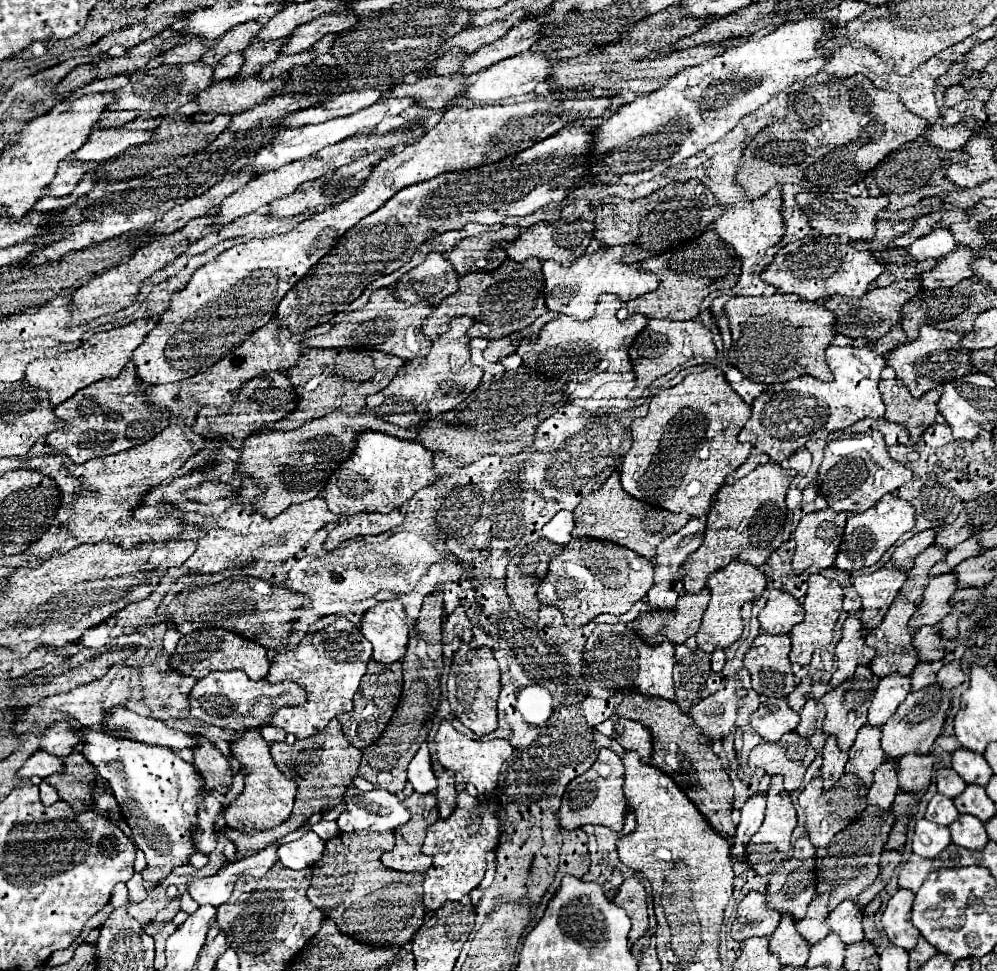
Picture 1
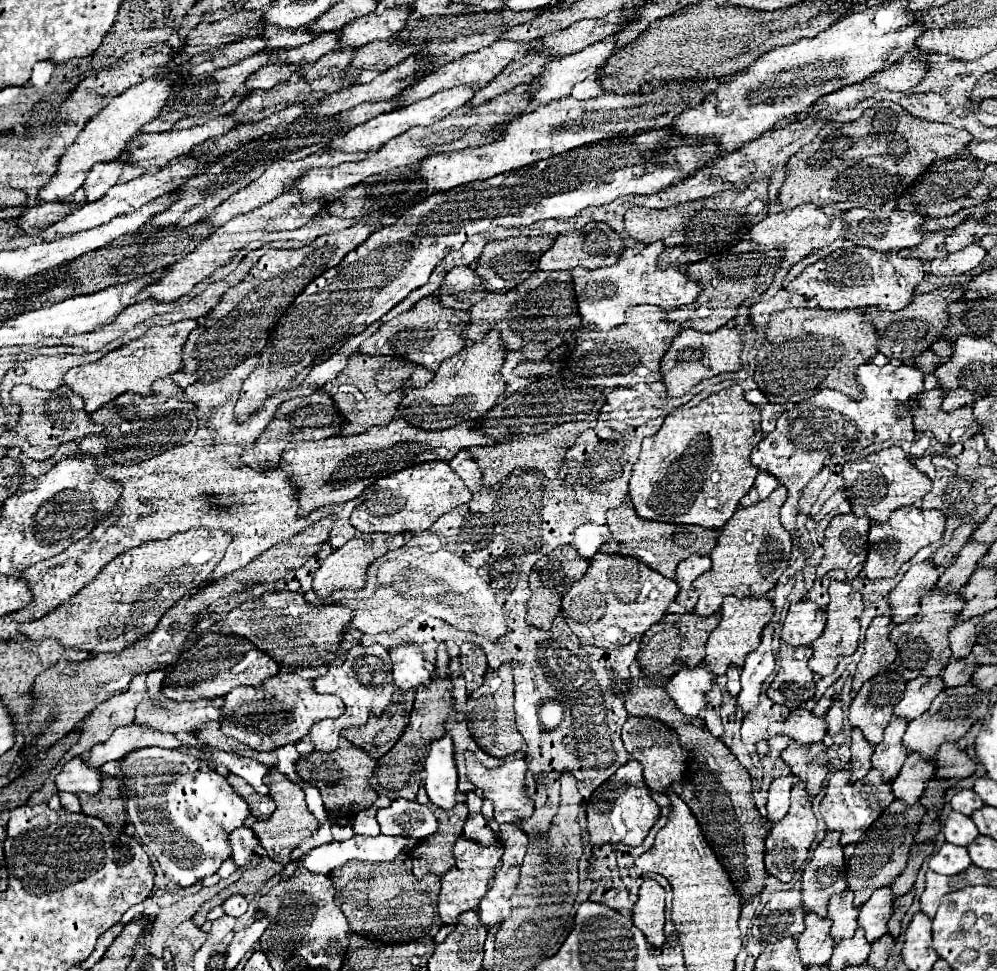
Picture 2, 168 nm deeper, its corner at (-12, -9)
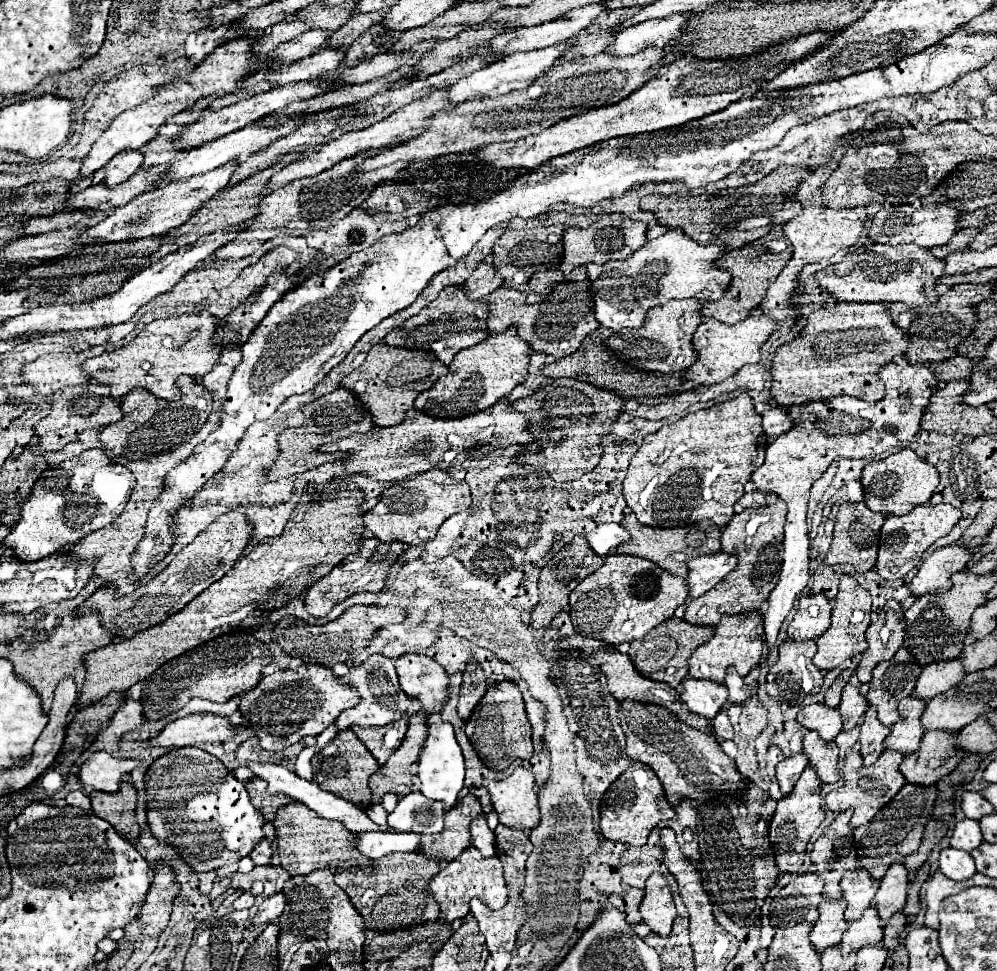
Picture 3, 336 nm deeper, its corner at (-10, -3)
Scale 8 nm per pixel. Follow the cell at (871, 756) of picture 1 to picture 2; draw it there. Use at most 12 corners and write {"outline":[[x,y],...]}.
{"outline":[[894,717],[874,747],[872,767],[886,783],[896,779],[908,751],[908,721]]}

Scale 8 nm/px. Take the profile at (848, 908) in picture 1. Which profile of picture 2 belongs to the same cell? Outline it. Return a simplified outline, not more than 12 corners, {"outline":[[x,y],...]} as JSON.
{"outline":[[890,887],[876,889],[858,909],[868,943],[886,933],[892,915]]}

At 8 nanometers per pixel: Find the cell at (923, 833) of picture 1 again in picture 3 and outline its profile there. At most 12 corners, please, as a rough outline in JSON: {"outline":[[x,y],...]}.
{"outline":[[954,847],[940,853],[940,871],[966,881],[976,873],[970,853]]}

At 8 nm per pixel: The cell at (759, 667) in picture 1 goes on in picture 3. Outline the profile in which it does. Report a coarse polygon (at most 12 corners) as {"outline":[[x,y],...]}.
{"outline":[[786,641],[768,673],[768,693],[800,705],[820,691],[816,641]]}

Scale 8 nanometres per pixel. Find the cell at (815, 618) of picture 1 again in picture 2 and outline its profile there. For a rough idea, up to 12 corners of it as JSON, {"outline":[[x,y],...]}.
{"outline":[[830,583],[826,627],[808,667],[832,675],[860,637],[862,595]]}

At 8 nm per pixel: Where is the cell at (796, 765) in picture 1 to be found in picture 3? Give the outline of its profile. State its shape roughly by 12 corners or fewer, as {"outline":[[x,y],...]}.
{"outline":[[816,731],[804,737],[822,783],[840,781],[838,747],[822,741]]}

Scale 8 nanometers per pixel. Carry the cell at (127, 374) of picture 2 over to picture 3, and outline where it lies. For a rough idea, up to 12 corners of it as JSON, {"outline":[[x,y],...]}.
{"outline":[[208,311],[158,319],[84,369],[124,397],[178,401],[220,359]]}

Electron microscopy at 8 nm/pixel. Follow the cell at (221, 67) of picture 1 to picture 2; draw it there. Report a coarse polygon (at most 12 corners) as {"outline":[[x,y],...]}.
{"outline":[[272,63],[252,73],[244,85],[250,91],[270,89],[290,79],[300,67]]}

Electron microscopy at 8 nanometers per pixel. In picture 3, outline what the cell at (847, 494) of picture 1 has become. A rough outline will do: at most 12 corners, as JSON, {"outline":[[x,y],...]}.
{"outline":[[912,449],[868,461],[866,505],[906,515],[940,479]]}

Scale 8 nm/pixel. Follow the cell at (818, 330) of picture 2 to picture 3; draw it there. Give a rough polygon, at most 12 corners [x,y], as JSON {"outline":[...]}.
{"outline":[[836,303],[774,353],[782,407],[886,393],[908,337],[886,303]]}

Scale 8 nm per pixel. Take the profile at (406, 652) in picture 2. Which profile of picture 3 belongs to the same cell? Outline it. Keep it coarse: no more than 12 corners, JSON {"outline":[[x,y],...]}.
{"outline":[[408,653],[396,659],[402,691],[424,713],[448,701],[450,679],[436,661]]}

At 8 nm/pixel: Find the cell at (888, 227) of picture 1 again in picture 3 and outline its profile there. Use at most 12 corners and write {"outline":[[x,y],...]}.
{"outline":[[962,229],[948,245],[934,247],[932,253],[944,259],[946,255],[966,249],[980,229]]}

